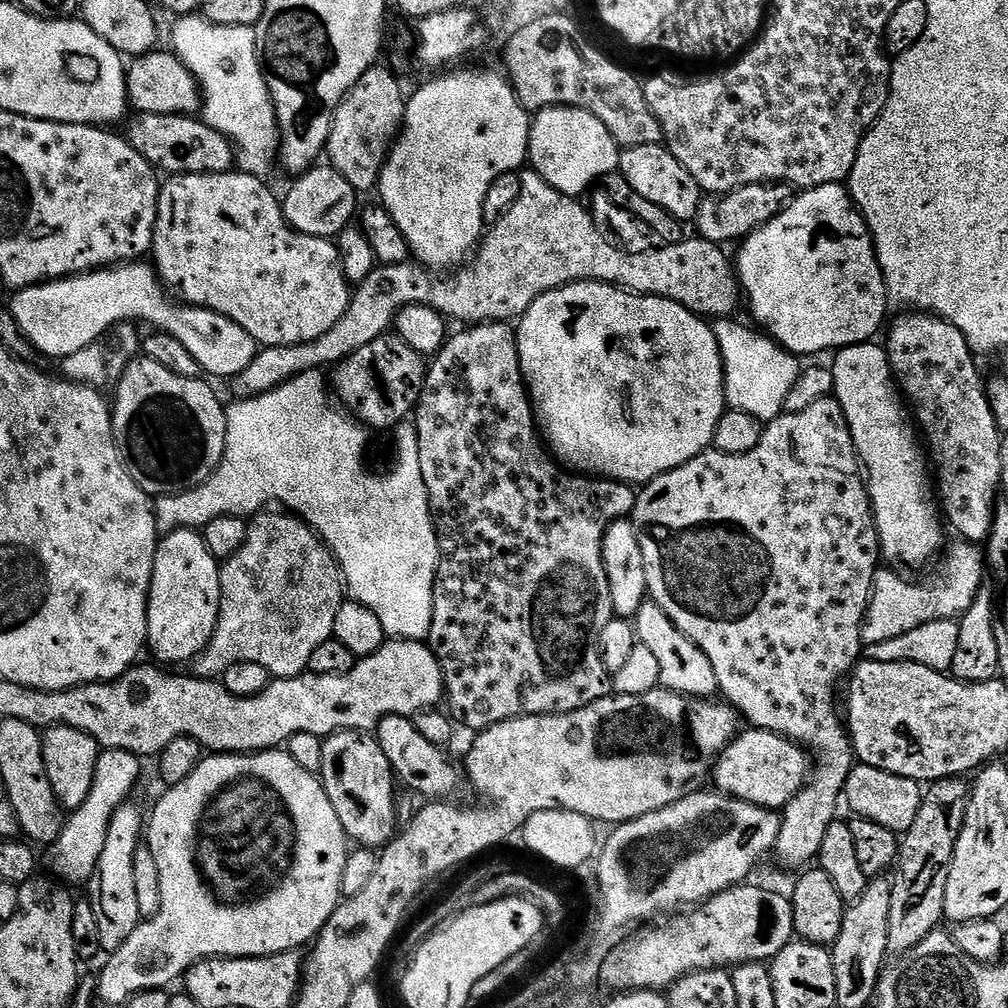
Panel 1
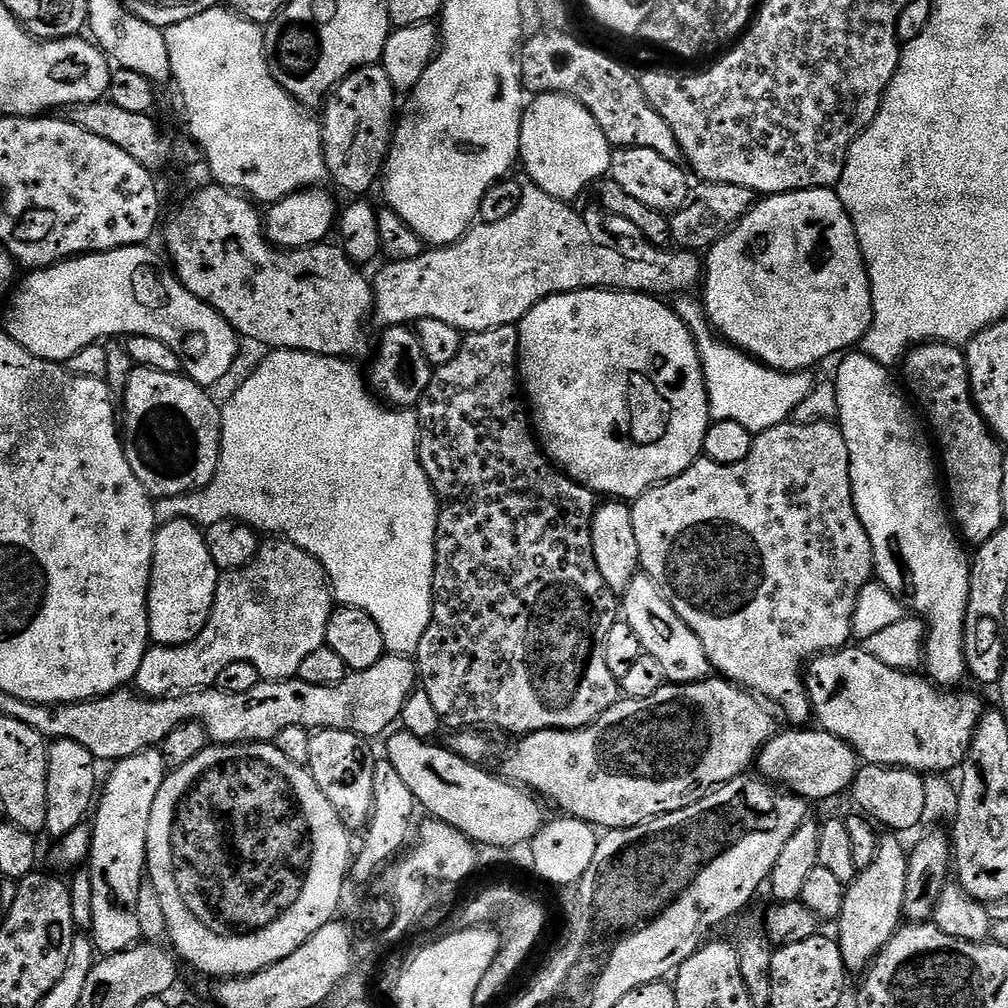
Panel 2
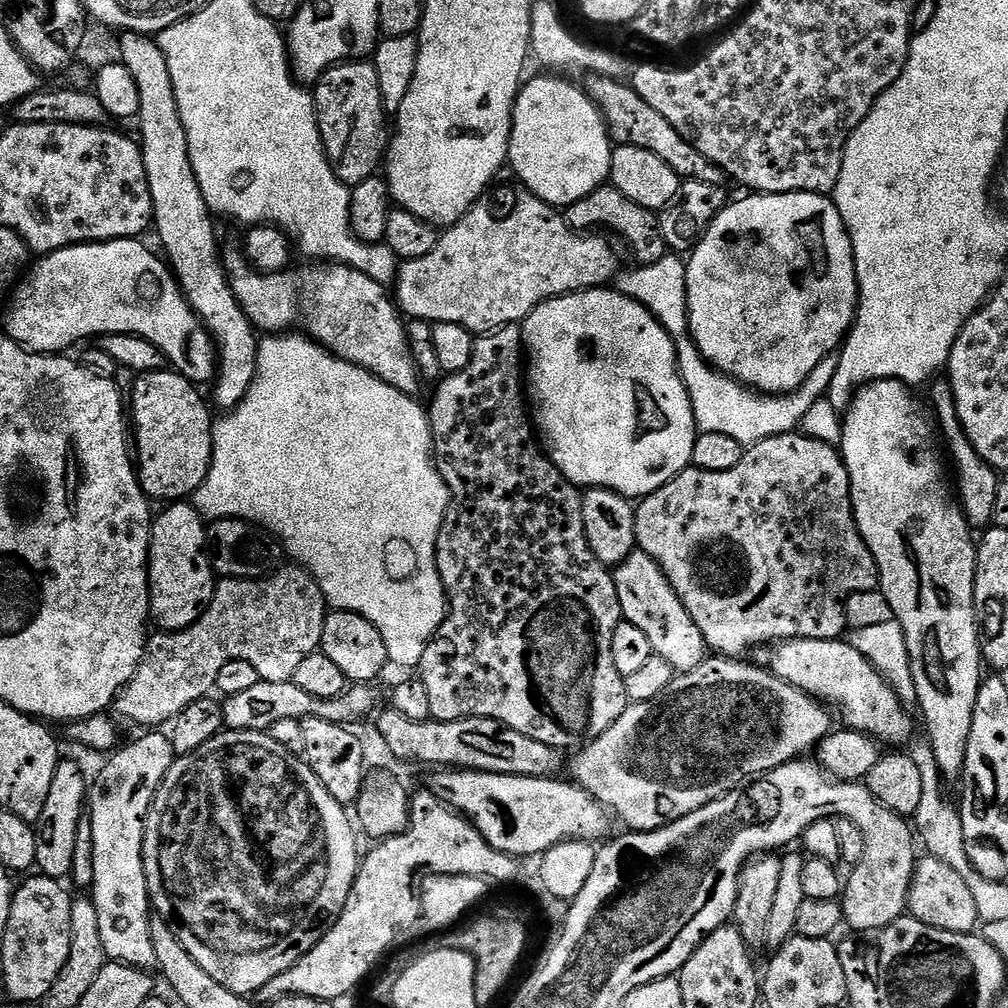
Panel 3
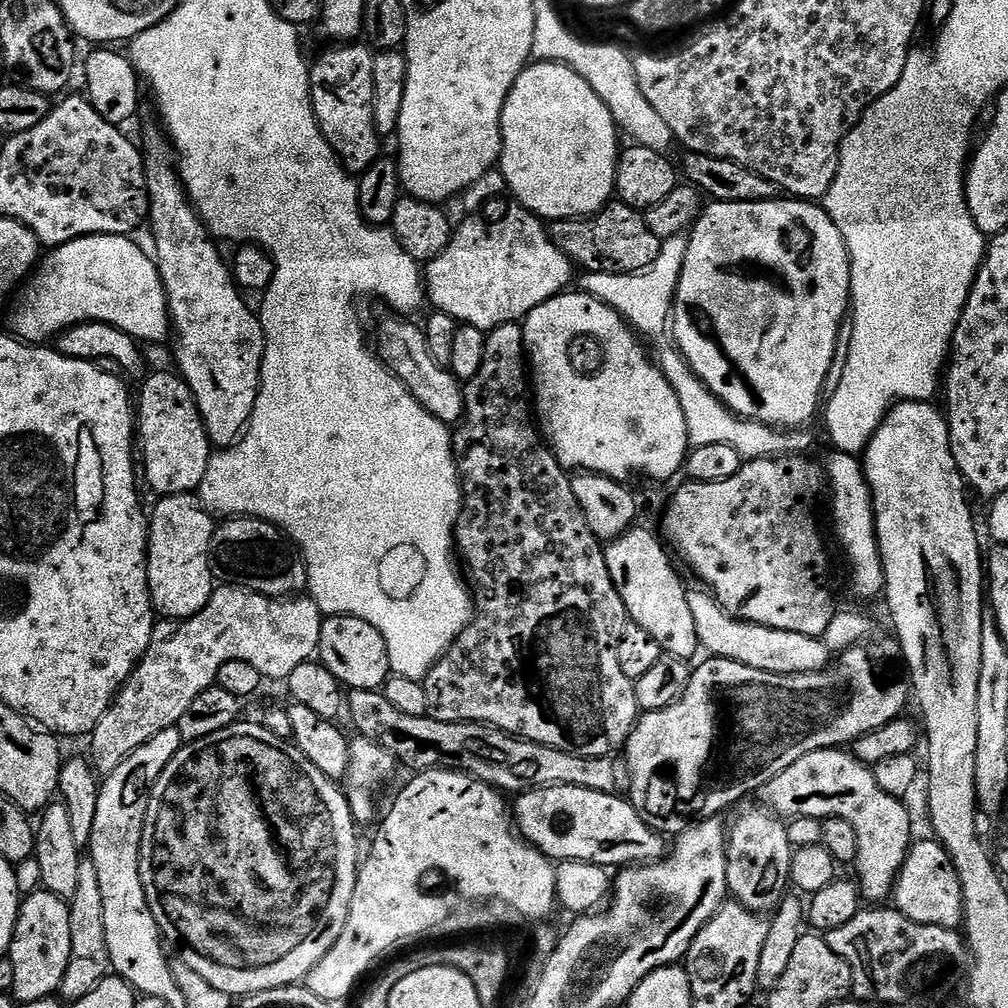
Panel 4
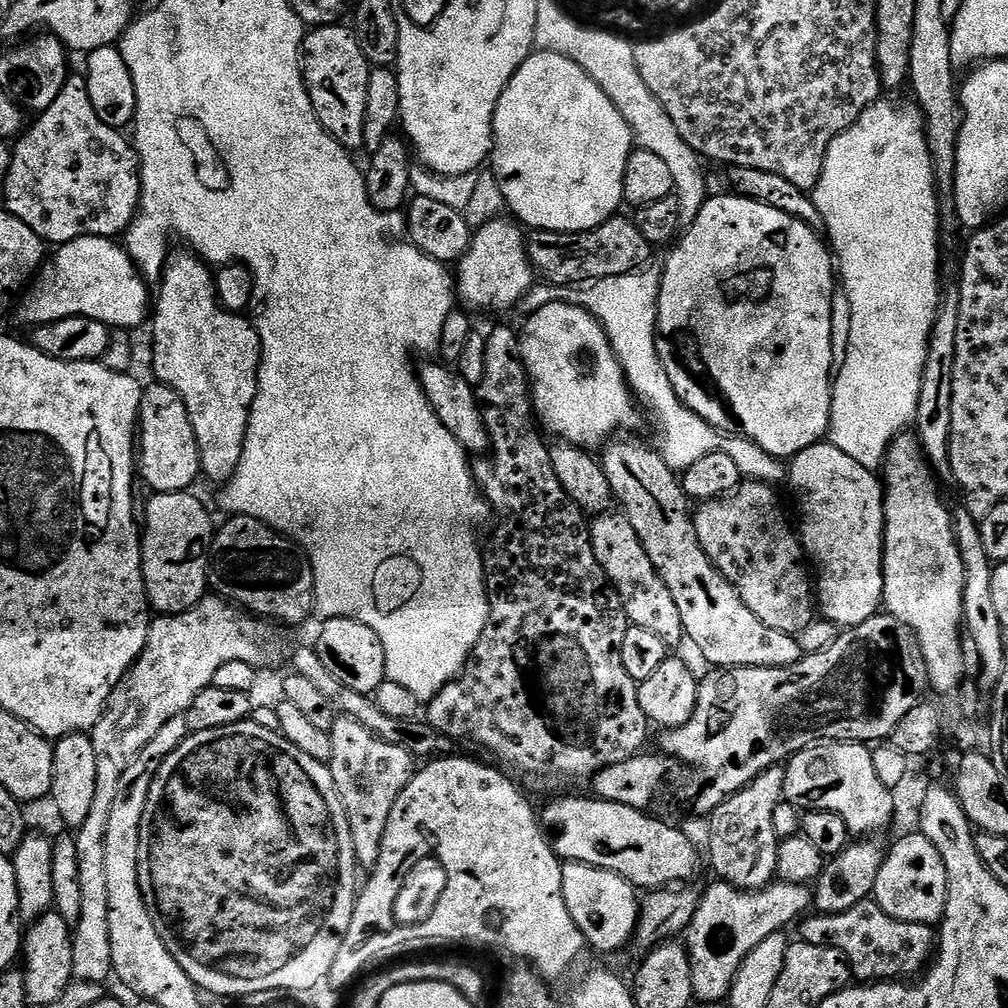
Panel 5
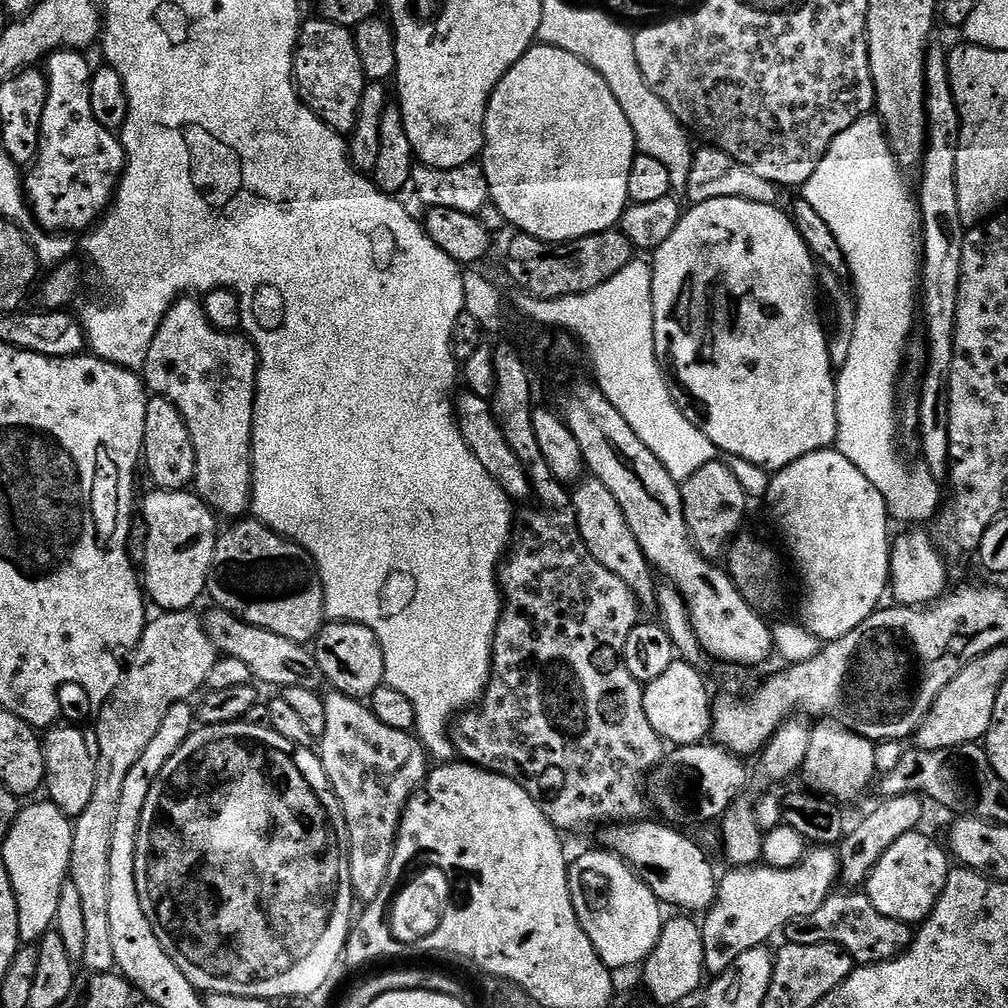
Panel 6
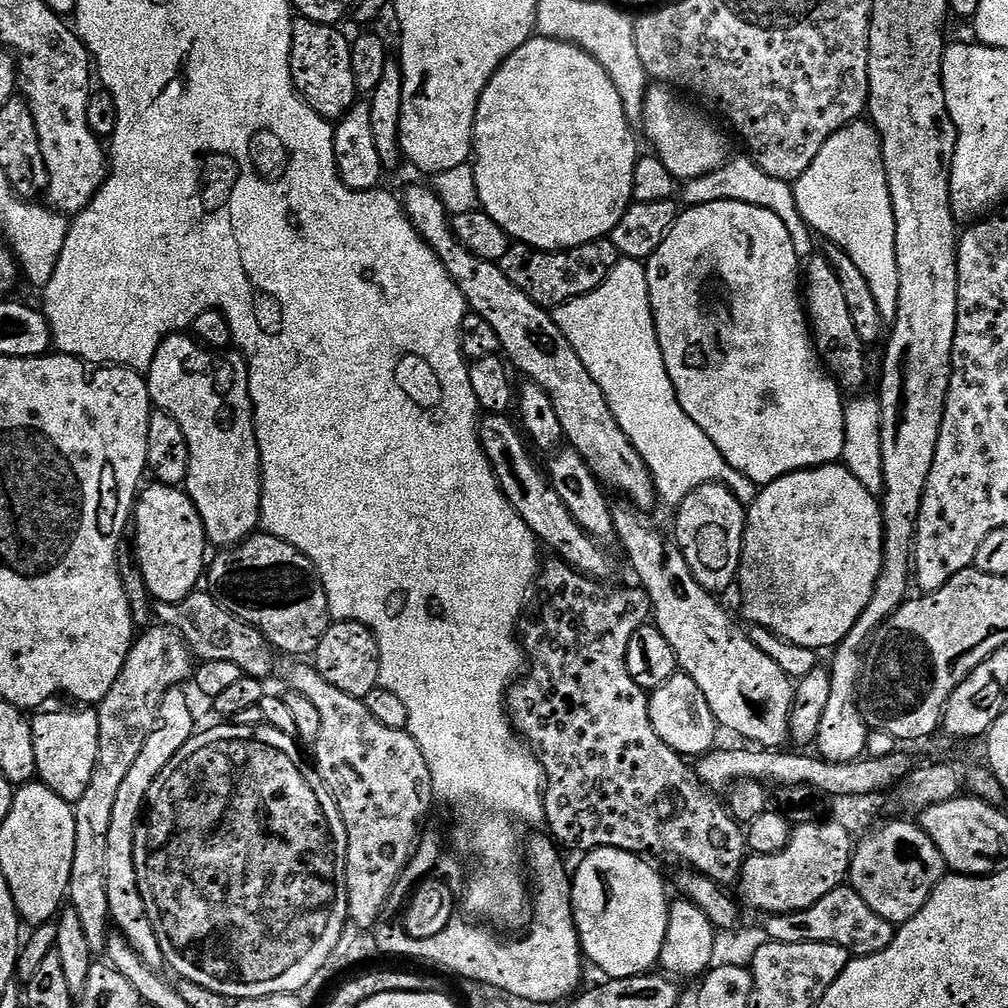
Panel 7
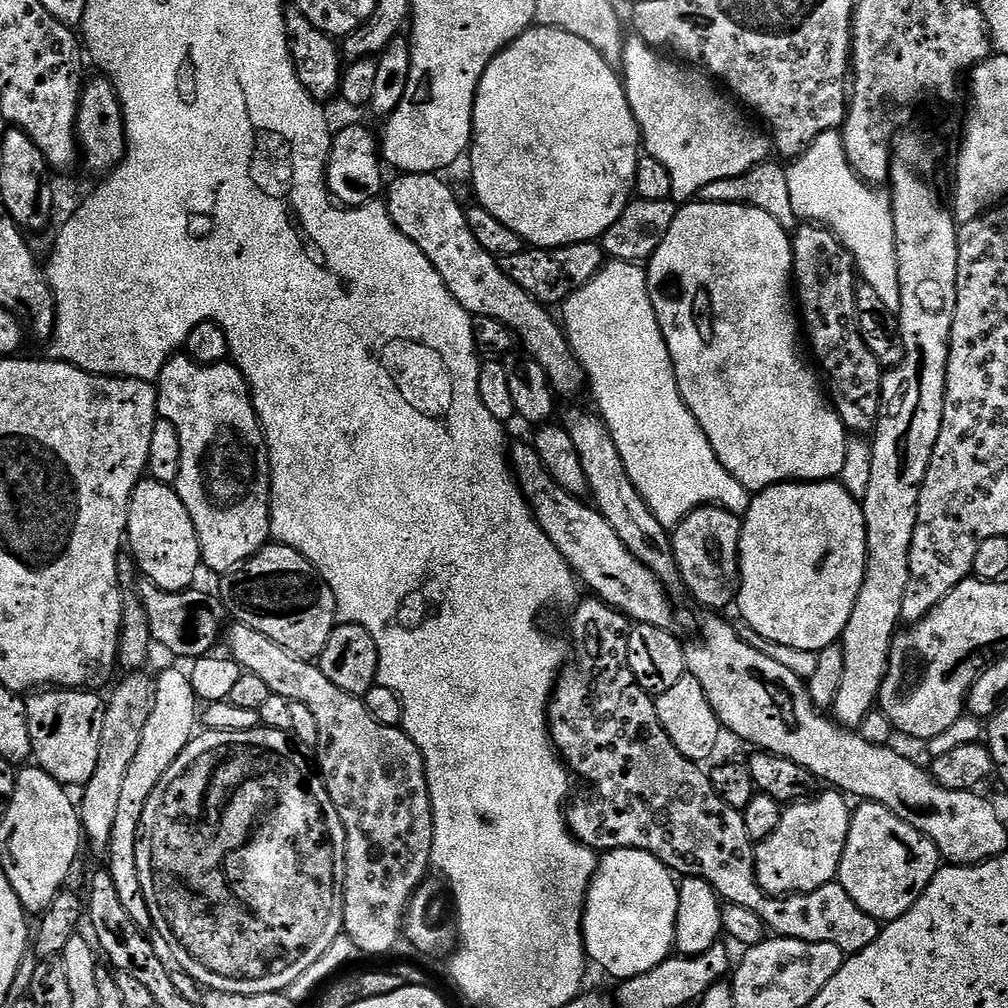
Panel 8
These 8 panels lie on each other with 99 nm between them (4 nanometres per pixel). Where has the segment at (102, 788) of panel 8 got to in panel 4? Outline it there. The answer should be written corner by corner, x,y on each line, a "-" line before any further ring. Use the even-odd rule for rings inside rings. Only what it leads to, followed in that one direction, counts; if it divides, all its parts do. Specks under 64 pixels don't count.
232,584
213,587
210,602
206,602
204,609
188,620
161,619
153,627
146,654
140,659
128,681
120,687
106,714
102,714
97,722
96,729
90,733
90,763
93,769
100,774
118,770
118,766
122,766
122,762
130,754
134,754
134,750
150,742
154,734
162,734
162,730
176,727
178,718
186,714
190,702
194,702
198,694
215,685
218,670
222,670
226,662
250,662
250,666
254,666
261,677
268,679
269,676
272,680
287,681
294,666
302,666
317,655
323,625
320,607
307,595
273,598
245,588
236,588
-
90,858
80,861
78,890
70,902
70,966
59,995
65,1001
81,1000
110,974
110,950
106,950
106,922
102,918
102,890
98,890
98,870

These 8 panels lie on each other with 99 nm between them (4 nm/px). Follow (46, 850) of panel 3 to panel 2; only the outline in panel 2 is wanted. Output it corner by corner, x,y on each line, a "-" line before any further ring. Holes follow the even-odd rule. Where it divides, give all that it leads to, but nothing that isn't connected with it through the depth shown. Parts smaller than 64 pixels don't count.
53,740
48,744
48,777
46,778
46,826
44,832
59,838
81,827
89,819
98,800
98,761
86,746
73,740

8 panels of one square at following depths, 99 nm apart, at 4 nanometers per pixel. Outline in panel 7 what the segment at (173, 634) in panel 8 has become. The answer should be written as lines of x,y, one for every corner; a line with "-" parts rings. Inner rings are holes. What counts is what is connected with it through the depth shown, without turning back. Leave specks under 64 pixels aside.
207,590
191,592
177,604
157,603
154,616
163,627
171,628
182,637
184,645
197,661
234,662
234,666
238,666
245,676
252,676
255,680
269,679
274,652
267,636
246,621
240,620
234,613
228,612
211,592

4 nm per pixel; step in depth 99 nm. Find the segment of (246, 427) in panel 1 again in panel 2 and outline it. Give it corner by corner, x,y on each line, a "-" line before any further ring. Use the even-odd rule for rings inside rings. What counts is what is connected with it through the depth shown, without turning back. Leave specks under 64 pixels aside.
281,348
272,350
267,353
268,357
253,370
252,376
248,376
240,384
240,389
229,398
223,401
220,409
220,421
222,422
222,430
220,431
220,461
218,462
218,470
205,488
199,488
196,492
188,492
184,496
165,496
155,505
156,523
157,525
169,524
175,520
189,520
191,524
197,526
207,526
214,522
222,522
223,520
240,520
243,524
249,524
251,528
256,529
260,534
271,534
276,538
288,540
294,546
298,546
302,550
306,550
314,558
318,558
318,562
326,570
328,580
332,583
332,594
337,605
345,608
357,608
358,610
366,610
366,614
370,614
370,618
374,618
374,622
378,622
378,630
382,630
382,638
384,639
384,647
392,654
412,654
415,653
418,642
422,642
422,634
426,634
426,626
430,626
430,618
432,617
432,583
434,582
434,570
436,569
436,519
440,517
440,501
436,499
436,492
432,488
432,484
428,480
428,476
422,470
420,465
420,424
416,420
416,413
412,410
397,410
391,406
382,406
381,401
372,395
365,377
355,368
355,363
349,362
347,359
339,356
319,356
313,352
295,352
289,348

